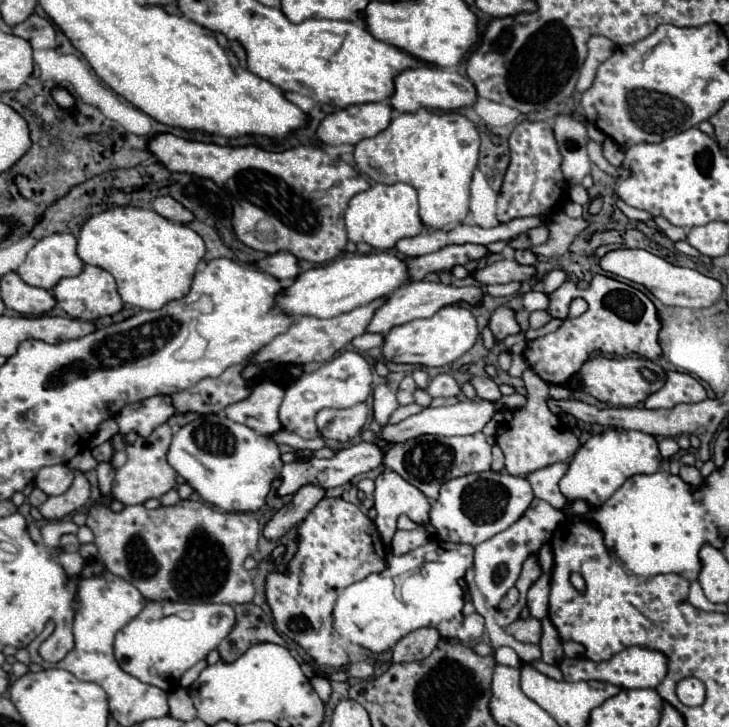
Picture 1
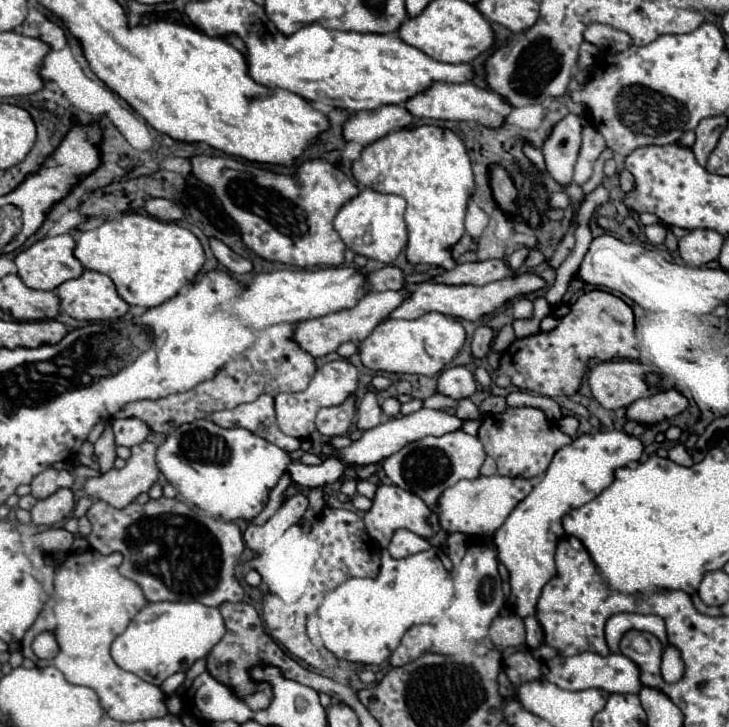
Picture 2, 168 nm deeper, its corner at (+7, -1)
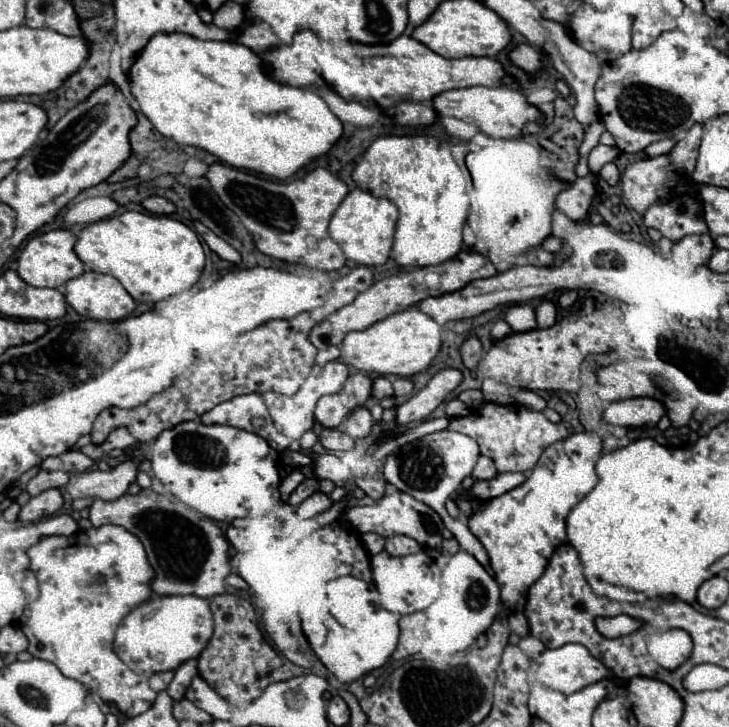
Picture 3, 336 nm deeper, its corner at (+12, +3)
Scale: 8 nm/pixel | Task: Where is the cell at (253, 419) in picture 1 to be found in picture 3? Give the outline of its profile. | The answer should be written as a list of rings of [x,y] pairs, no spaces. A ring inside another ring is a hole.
[[[258,393],[238,395],[230,401],[224,401],[224,403],[216,405],[212,411],[204,413],[200,417],[200,421],[204,425],[220,423],[220,425],[232,425],[232,427],[256,433],[256,435],[264,437],[268,441],[268,445],[272,445],[272,449],[276,449],[276,451],[284,451],[284,449],[300,451],[298,441],[292,441],[274,429],[270,413]]]

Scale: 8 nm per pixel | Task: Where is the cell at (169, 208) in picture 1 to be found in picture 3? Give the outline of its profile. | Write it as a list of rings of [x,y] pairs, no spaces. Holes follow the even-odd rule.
[[[148,197],[142,201],[144,209],[150,211],[150,213],[156,213],[156,215],[170,215],[174,213],[174,203],[164,199],[164,197]]]

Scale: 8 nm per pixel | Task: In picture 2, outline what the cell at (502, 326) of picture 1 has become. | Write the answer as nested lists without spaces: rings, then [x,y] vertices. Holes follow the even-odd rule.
[[[477,327],[475,329],[475,335],[473,335],[473,343],[471,343],[471,349],[473,349],[473,355],[475,357],[485,357],[489,351],[491,351],[491,343],[493,343],[493,329],[491,327]]]

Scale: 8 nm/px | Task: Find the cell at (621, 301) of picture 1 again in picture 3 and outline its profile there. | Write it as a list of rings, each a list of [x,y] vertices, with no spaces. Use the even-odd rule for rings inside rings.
[[[586,299],[582,309],[570,317],[564,317],[548,329],[532,329],[526,333],[510,333],[504,339],[496,341],[484,359],[478,363],[478,375],[490,377],[498,383],[530,389],[530,391],[576,391],[578,369],[588,353],[608,353],[614,349],[614,341],[598,325],[590,323],[594,301]]]

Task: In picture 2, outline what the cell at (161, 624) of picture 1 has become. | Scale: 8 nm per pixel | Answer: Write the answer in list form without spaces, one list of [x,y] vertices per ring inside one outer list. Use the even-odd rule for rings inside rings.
[[[197,601],[183,603],[147,603],[129,627],[113,641],[111,657],[113,661],[155,685],[161,685],[169,675],[177,671],[187,671],[197,659],[207,657],[207,653],[225,635],[225,623],[217,607],[207,607]]]

